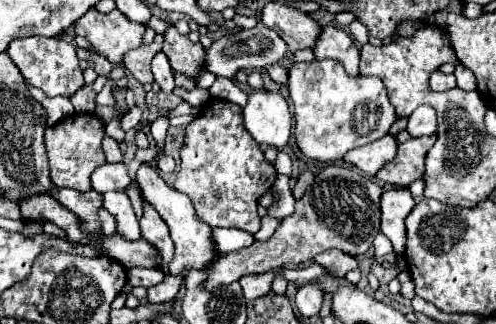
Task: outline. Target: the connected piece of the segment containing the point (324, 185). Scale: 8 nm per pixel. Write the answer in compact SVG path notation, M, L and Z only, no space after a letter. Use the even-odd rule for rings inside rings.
M343 166L323 168L321 172L315 174L313 184L309 186L309 190L305 190L303 198L295 204L295 212L281 220L279 228L269 240L265 242L255 240L247 248L221 254L217 260L213 260L213 266L209 266L209 270L203 270L207 274L207 282L205 282L207 290L235 282L245 274L263 274L275 268L283 268L287 264L295 264L295 266L305 264L313 260L315 254L331 248L337 248L351 256L367 252L373 246L373 238L379 234L381 192L383 190L363 172L357 170L353 172ZM329 222L339 222L339 232L333 230Z

